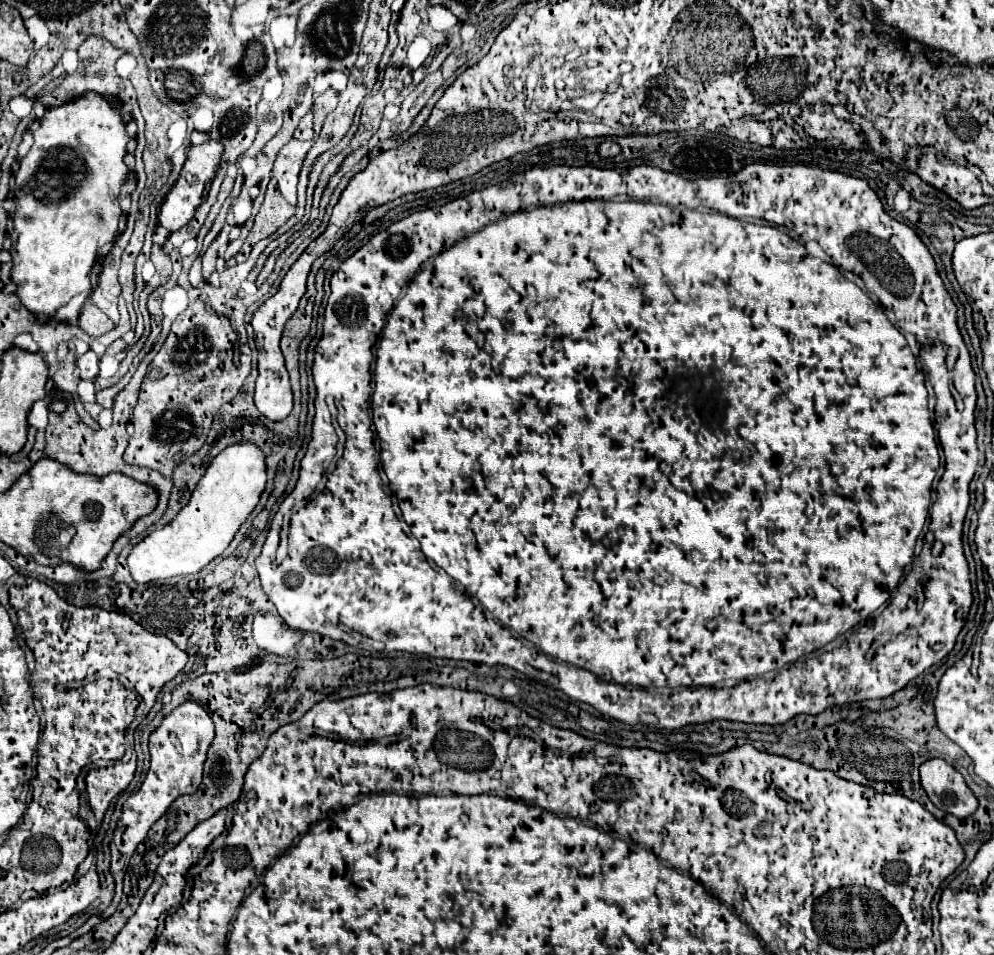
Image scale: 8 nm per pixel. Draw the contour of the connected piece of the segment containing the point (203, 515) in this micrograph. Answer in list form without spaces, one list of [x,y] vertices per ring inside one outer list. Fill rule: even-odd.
[[[251,440],[227,446],[207,466],[207,472],[195,486],[189,504],[183,506],[167,526],[151,532],[145,540],[133,546],[127,556],[131,578],[137,584],[149,584],[173,576],[195,574],[205,568],[231,544],[241,524],[257,506],[265,484],[267,464],[263,450]]]

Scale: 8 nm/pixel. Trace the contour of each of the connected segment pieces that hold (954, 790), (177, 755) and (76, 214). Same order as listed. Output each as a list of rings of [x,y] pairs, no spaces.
[[[927,760],[921,764],[919,772],[923,790],[939,810],[957,818],[967,818],[977,810],[977,798],[969,790],[965,778],[945,760]]]
[[[185,702],[179,708],[175,708],[161,726],[151,734],[149,738],[149,752],[151,752],[151,768],[141,784],[141,788],[127,798],[123,804],[123,814],[117,824],[117,832],[113,834],[113,840],[109,844],[111,850],[111,874],[115,878],[115,896],[111,906],[103,912],[105,916],[111,916],[123,896],[123,876],[127,872],[129,860],[135,854],[135,848],[147,838],[149,828],[169,810],[169,806],[183,794],[195,794],[201,776],[203,776],[203,764],[207,760],[207,750],[213,744],[215,738],[215,726],[207,712],[195,704]]]
[[[87,92],[71,104],[49,108],[41,118],[41,126],[33,132],[33,138],[35,142],[15,174],[17,188],[13,188],[13,192],[17,196],[17,210],[13,214],[13,222],[17,244],[11,250],[11,278],[19,284],[15,294],[27,310],[35,316],[53,316],[55,310],[65,306],[73,296],[91,290],[91,268],[99,250],[117,234],[121,208],[115,198],[129,176],[129,168],[125,164],[125,146],[129,136],[125,132],[121,112],[113,108],[105,96]]]

